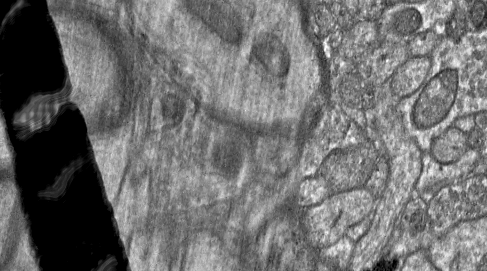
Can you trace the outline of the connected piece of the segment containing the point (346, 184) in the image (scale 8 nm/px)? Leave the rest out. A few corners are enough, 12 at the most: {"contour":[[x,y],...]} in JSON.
{"contour":[[362,144],[330,154],[318,175],[331,193],[364,187],[379,153]]}

